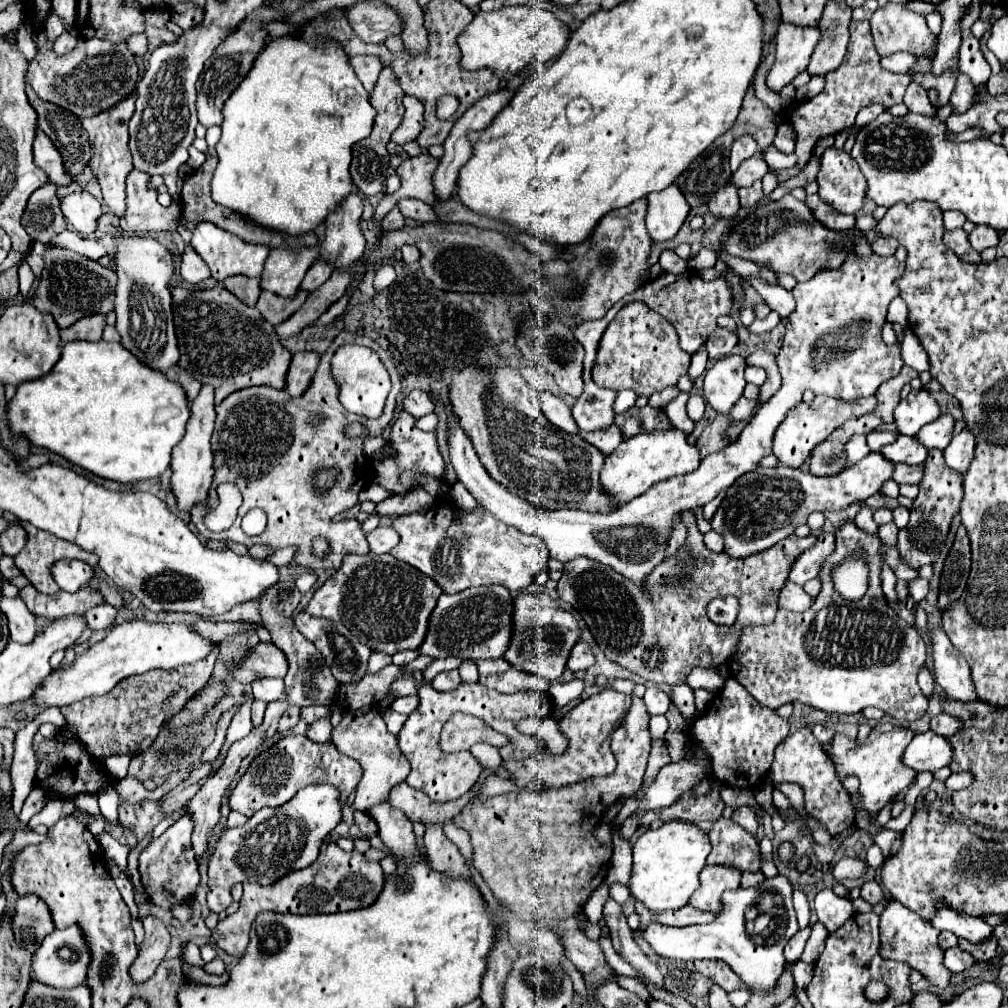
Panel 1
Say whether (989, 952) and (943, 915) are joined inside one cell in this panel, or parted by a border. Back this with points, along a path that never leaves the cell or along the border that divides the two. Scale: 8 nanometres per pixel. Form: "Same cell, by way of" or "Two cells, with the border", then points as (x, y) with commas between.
Two cells, with the border (959, 939), (966, 939), (967, 941), (978, 943), (984, 941), (985, 939), (988, 939), (993, 933)

